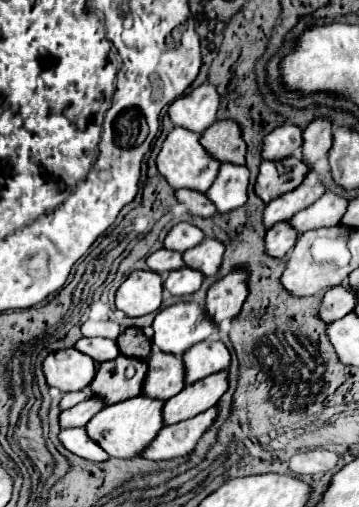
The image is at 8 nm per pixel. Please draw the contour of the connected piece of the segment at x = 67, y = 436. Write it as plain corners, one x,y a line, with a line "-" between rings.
84,427
62,429
58,433
58,439
64,445
64,449
68,449
72,455
78,455
88,461
106,461
108,459
108,453
102,447
94,445
94,441
90,441
90,437
86,437

